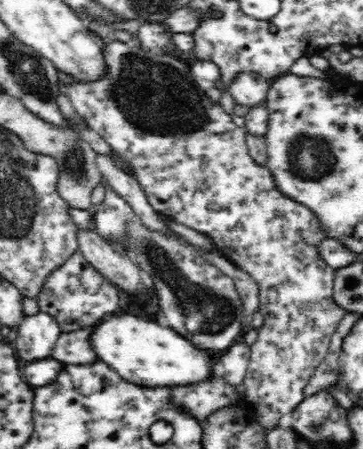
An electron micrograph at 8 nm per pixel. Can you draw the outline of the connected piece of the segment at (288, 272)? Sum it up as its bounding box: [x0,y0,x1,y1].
[59,38,347,431]

